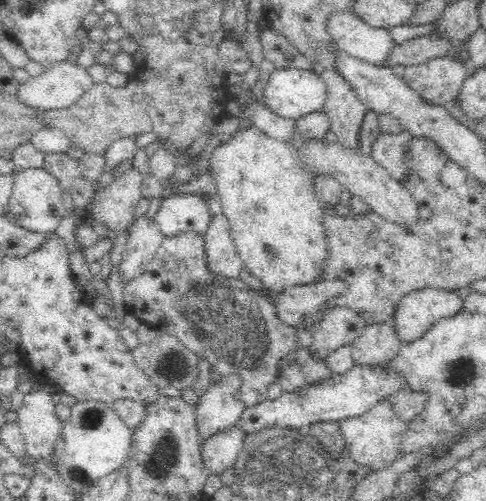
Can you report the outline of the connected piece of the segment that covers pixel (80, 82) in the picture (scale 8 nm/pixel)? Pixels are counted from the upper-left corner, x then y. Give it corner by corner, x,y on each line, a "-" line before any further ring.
74,59
58,62
51,68
44,69
38,76
30,76
27,82
18,87
18,98
30,108
36,108
39,112
44,110
62,109
74,107
74,104
83,93
86,93
94,84
90,76
89,68
82,67

